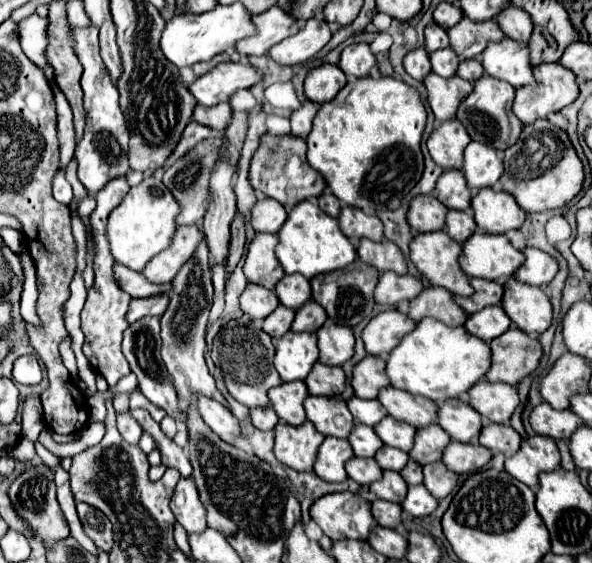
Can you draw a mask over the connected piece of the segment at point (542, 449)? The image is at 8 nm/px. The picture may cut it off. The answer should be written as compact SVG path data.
M540 435L522 441L520 449L506 459L506 471L532 491L538 491L538 473L554 471L558 465L560 453L554 439Z

